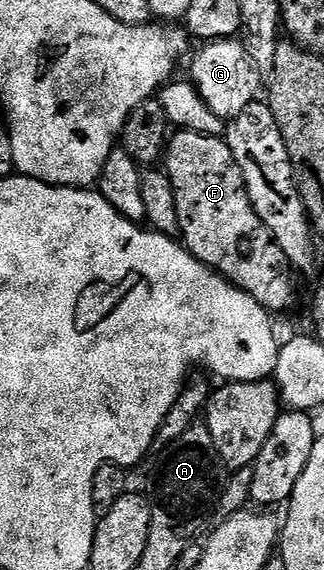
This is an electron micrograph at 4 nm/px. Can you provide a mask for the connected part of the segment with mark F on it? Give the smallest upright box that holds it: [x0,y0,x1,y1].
[165,129,295,312]

